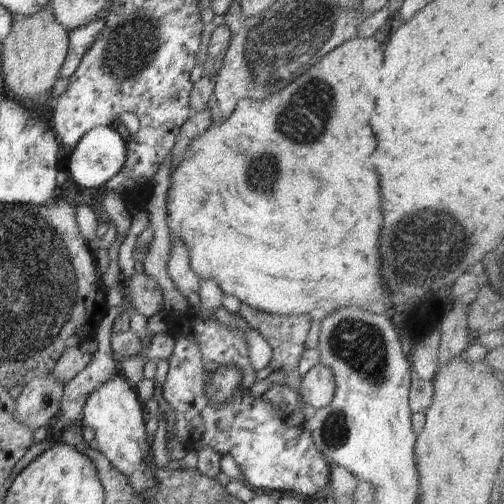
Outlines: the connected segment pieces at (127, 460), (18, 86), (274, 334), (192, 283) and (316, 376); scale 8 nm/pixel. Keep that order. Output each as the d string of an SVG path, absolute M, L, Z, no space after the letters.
M120 371L116 377L103 385L98 384L92 390L83 406L80 422L83 427L92 427L97 450L106 456L118 472L127 476L131 490L146 501L150 501L156 497L157 482L148 464L148 456L152 456L152 449L151 444L148 443L147 430L142 417L144 410L145 407L135 392L133 384L123 377Z
M44 7L35 15L13 15L11 31L1 42L1 75L6 86L14 92L15 99L22 102L29 98L44 106L50 104L54 99L51 97L52 87L59 78L68 47L67 28L56 20L50 7Z
M242 304L237 313L247 322L247 326L256 329L272 349L272 356L266 369L270 371L295 372L297 371L299 360L304 352L304 342L308 338L308 330L314 315L273 315L259 310L254 310L248 305Z
M172 241L167 273L184 298L199 292L199 278L191 269L187 247L181 241Z
M320 362L302 376L297 394L304 403L321 409L332 402L335 390L335 376L332 369Z

